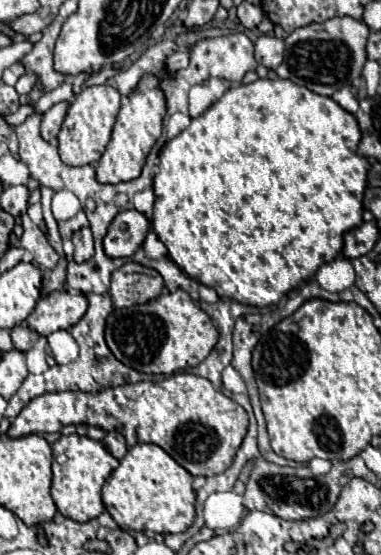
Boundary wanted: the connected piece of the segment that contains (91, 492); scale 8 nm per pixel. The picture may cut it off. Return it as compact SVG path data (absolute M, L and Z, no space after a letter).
M79 434L61 436L53 444L53 480L51 480L51 496L55 500L57 510L65 518L71 518L75 522L89 522L97 518L105 510L101 502L101 486L117 466L119 462L107 452L103 442Z

